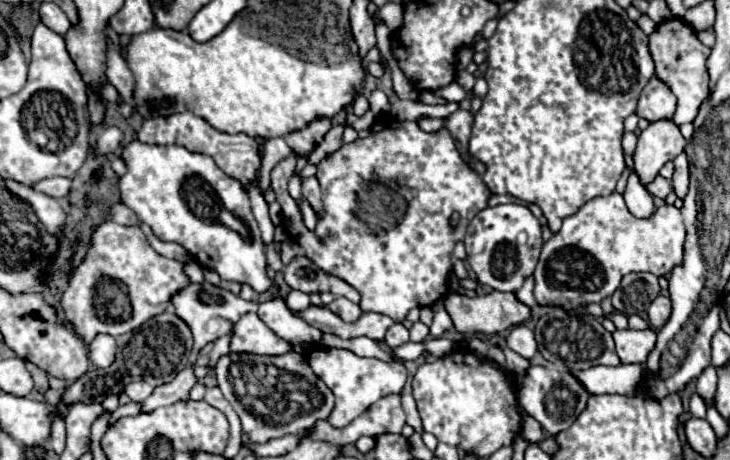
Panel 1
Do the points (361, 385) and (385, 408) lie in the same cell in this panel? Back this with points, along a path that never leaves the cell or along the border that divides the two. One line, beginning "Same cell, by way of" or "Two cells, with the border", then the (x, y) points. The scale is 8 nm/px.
Two cells, with the border (327, 420), (332, 427), (347, 427), (354, 419), (360, 417), (362, 413), (365, 413), (382, 397), (400, 394)

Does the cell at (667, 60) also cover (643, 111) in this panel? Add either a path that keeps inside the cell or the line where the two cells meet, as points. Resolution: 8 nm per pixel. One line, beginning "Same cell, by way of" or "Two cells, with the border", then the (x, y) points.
Two cells, with the border (655, 74), (660, 79), (663, 79), (667, 86), (670, 86), (672, 93), (677, 98), (677, 109), (673, 118)

